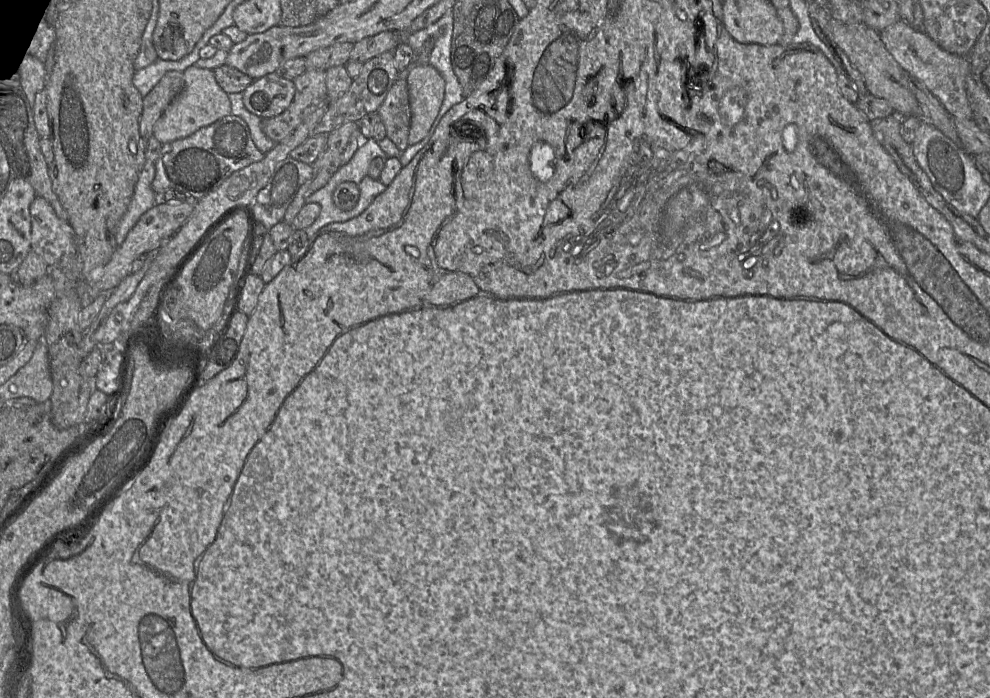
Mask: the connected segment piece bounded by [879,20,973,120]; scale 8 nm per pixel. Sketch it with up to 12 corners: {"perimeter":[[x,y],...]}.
{"perimeter":[[902,20],[879,31],[895,61],[955,119],[973,119],[968,57]]}

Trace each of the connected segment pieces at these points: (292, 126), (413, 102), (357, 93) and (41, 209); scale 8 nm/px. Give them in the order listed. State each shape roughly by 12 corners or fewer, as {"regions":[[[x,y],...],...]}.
{"regions":[[[325,71],[293,80],[295,95],[281,114],[262,119],[275,143],[287,139],[327,101]],[[432,65],[407,77],[409,145],[432,127],[444,101],[445,80]],[[393,51],[363,63],[312,135],[377,112],[398,79]],[[49,202],[29,208],[31,249],[49,267],[75,255],[75,232]]]}

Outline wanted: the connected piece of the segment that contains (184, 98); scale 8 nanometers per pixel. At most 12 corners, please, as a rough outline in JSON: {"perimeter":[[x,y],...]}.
{"perimeter":[[190,66],[154,125],[162,144],[231,115],[213,70]]}

